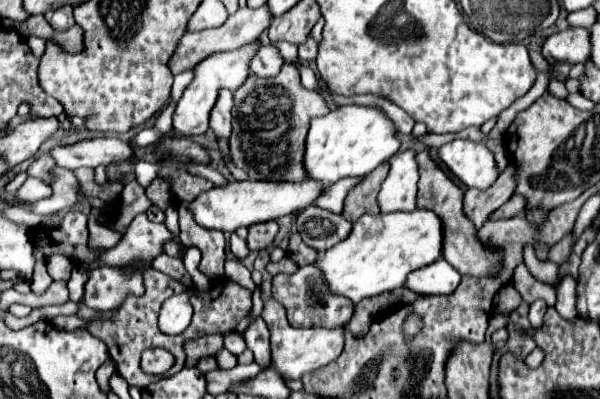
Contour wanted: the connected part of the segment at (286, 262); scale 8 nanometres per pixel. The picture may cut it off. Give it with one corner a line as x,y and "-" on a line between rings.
283,257
279,263
269,263
267,265
267,271
271,275
277,275
277,273
293,273
293,271
297,271
297,265
295,265
295,261
291,257

